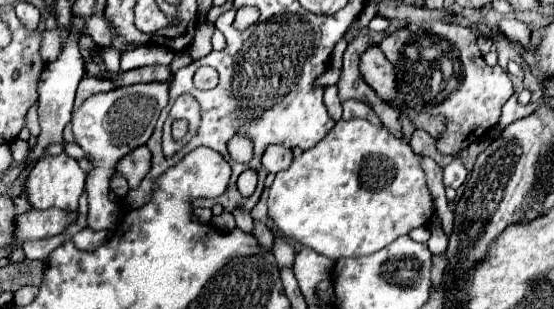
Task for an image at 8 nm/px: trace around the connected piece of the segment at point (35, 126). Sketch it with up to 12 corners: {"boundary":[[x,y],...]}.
{"boundary":[[38,101],[29,109],[25,127],[31,135],[40,134]]}

